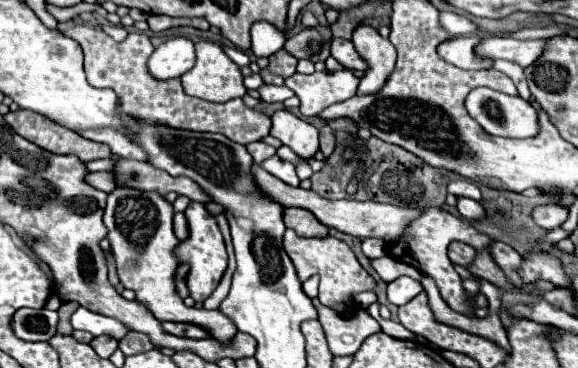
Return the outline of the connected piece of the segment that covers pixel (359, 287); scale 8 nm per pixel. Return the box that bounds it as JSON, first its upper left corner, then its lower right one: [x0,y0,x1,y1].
[283,229,375,315]

